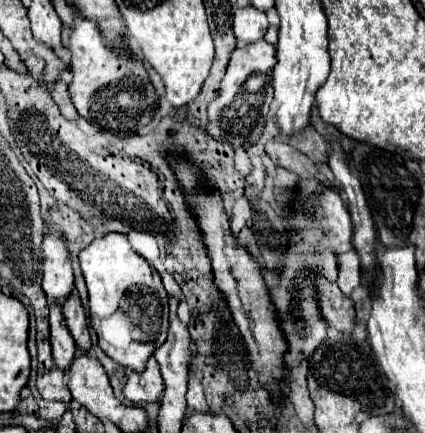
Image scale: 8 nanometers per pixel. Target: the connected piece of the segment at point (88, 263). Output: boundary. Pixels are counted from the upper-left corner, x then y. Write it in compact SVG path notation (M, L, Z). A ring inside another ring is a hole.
M117 232L93 240L85 250L81 250L79 264L89 290L91 324L97 332L103 352L111 360L123 364L125 368L135 370L129 374L127 384L123 388L125 398L135 404L157 402L165 386L159 364L151 354L165 342L169 328L169 304L167 304L169 296L163 288L161 276L157 274L155 268L151 270L147 260L131 248L127 236ZM127 304L131 304L133 308L127 308ZM111 342L121 344L115 346Z

